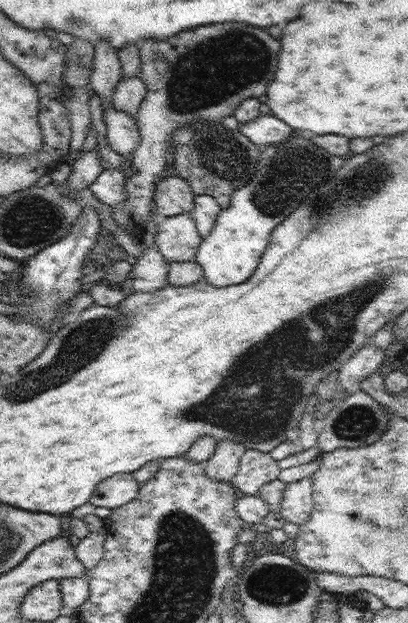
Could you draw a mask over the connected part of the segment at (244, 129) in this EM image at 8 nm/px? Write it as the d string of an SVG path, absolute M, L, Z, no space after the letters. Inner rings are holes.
M260 115L258 119L254 119L254 122L239 125L239 129L251 143L259 148L278 145L280 141L290 137L294 131L274 115Z

